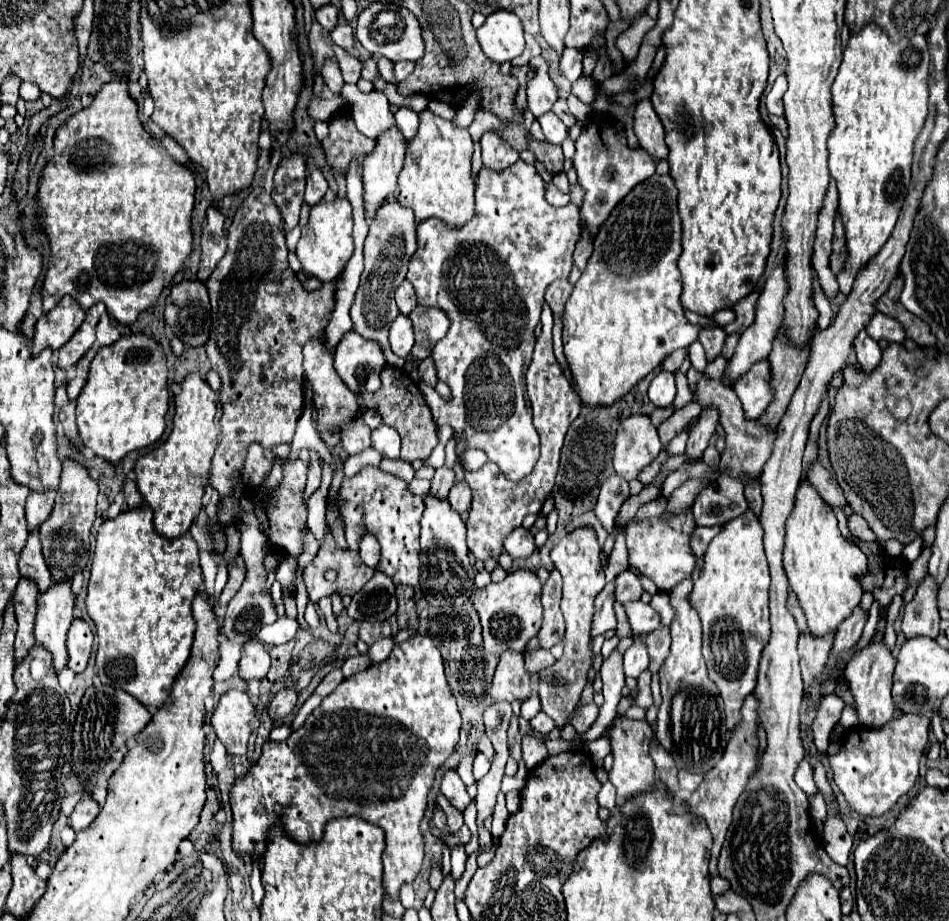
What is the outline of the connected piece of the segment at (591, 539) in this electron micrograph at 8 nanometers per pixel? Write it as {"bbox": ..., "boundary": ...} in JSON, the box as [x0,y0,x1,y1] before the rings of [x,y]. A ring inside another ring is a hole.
{"bbox":[537,526,605,726],"boundary":[[[591,526],[575,528],[551,550],[551,560],[563,576],[561,610],[567,622],[567,630],[563,638],[563,646],[565,646],[563,656],[555,660],[553,666],[539,672],[537,694],[541,698],[543,712],[551,716],[557,726],[563,726],[563,720],[573,712],[575,704],[579,702],[579,696],[589,682],[589,670],[593,666],[591,624],[593,624],[593,614],[595,614],[595,596],[605,586],[605,574],[603,574],[599,554],[601,554],[601,548],[599,548],[595,530]]]}

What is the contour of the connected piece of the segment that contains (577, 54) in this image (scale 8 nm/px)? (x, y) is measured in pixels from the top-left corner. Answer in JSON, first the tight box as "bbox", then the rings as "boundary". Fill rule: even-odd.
{"bbox":[559,48,583,82],"boundary":[[[565,48],[563,50],[561,60],[559,60],[559,70],[569,82],[575,82],[583,74],[581,60],[583,60],[583,52],[581,50],[577,50],[577,48]]]}

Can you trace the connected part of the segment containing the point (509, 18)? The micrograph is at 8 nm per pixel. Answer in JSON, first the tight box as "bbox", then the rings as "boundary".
{"bbox":[477,12,525,64],"boundary":[[[495,12],[487,16],[485,24],[477,30],[477,40],[485,56],[497,64],[513,60],[525,48],[523,26],[513,12]]]}

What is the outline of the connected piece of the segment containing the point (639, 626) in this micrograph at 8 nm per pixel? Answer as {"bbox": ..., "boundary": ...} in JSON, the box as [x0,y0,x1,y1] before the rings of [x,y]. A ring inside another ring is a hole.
{"bbox":[623,600,661,634],"boundary":[[[635,600],[635,602],[623,604],[623,606],[629,616],[629,624],[631,624],[633,634],[647,634],[647,632],[653,632],[661,626],[661,616],[653,608],[649,608],[649,604]]]}

